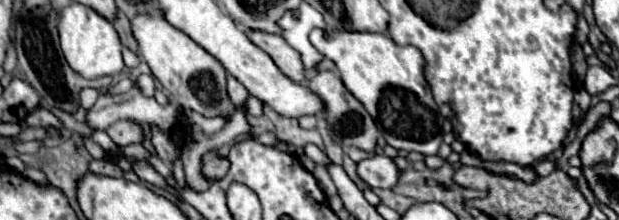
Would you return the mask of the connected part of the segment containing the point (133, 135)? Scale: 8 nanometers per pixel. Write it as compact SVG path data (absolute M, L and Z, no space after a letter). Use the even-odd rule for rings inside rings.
M117 121L107 129L107 135L119 145L133 145L133 143L143 143L143 127L137 123L129 123L125 121Z

